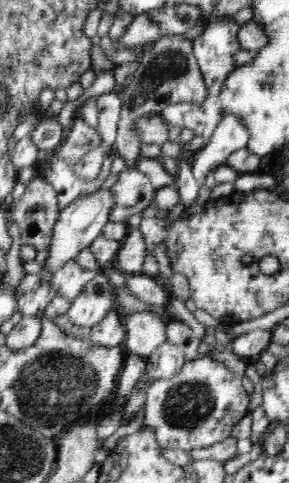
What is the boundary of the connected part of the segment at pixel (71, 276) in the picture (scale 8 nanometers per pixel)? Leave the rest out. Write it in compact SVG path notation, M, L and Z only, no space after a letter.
M71 259L53 271L51 284L56 295L63 296L71 304L85 288L85 285L96 277L97 272L83 269L74 259Z

